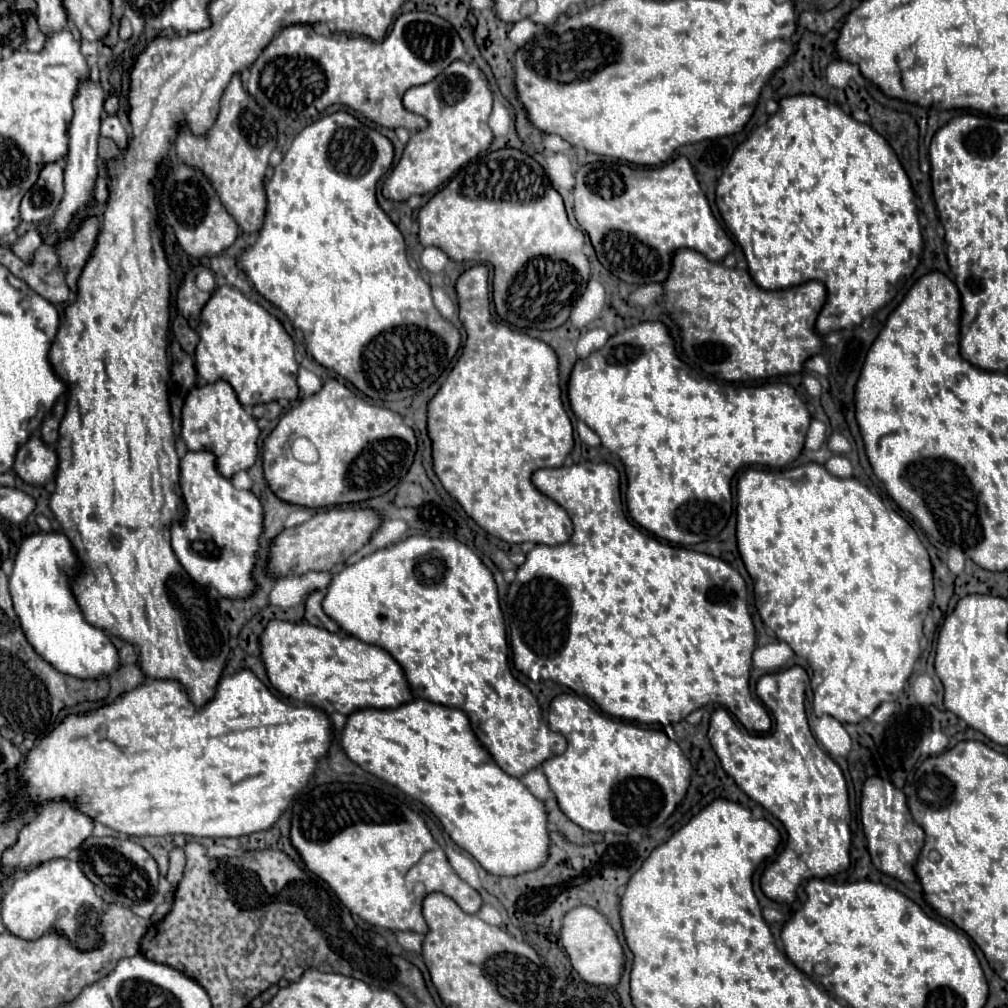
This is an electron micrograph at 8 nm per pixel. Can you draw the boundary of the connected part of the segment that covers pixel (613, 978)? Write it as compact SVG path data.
M581 905L571 909L563 917L561 927L561 943L569 955L569 961L573 969L579 973L579 977L589 985L605 985L615 987L621 981L621 973L625 967L625 953L617 939L617 933L609 925L609 921L593 907Z

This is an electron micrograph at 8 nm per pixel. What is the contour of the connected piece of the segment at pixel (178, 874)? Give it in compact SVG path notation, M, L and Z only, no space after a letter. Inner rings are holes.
M175 847L169 853L169 873L167 873L167 879L169 879L171 887L177 887L177 883L183 877L183 869L185 869L185 853L183 853L181 847Z

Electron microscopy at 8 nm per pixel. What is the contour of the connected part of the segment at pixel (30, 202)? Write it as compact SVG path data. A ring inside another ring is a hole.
M57 163L45 165L39 181L21 201L21 219L27 223L39 223L49 219L63 197L63 167Z

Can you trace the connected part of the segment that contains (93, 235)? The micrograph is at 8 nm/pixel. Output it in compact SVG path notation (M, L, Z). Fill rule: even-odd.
M89 217L89 219L85 219L81 229L71 239L61 241L57 245L59 261L67 275L67 285L71 289L71 293L77 293L77 281L79 281L79 275L81 275L85 263L89 261L89 257L95 249L95 243L99 237L99 227L101 227L101 223L95 217Z

